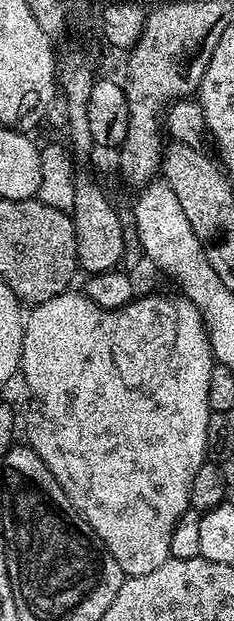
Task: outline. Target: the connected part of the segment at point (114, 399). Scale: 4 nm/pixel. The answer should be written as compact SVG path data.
M73 292L60 293L32 306L24 318L25 330L21 344L19 373L20 376L25 376L25 385L33 396L33 410L29 413L29 422L26 425L24 422L23 433L25 429L26 435L29 436L27 438L29 448L36 451L39 459L43 459L43 463L47 463L47 471L55 475L67 499L71 499L71 503L81 512L83 519L87 519L95 535L105 544L106 551L115 559L115 563L119 563L126 577L147 575L147 571L155 571L159 563L170 557L171 531L175 531L175 523L179 523L179 515L183 515L183 511L189 508L191 479L195 479L195 471L199 471L199 467L206 460L207 425L211 414L207 403L207 383L211 380L211 367L215 364L213 348L201 312L196 309L192 301L187 305L181 305L181 309L177 309L177 353L173 353L173 373L165 377L165 385L157 389L157 397L133 397L133 393L125 393L125 389L121 389L121 381L113 377L113 365L109 365L109 333L113 333L113 317L109 317L109 309L91 303L91 299L87 299L84 292Z

